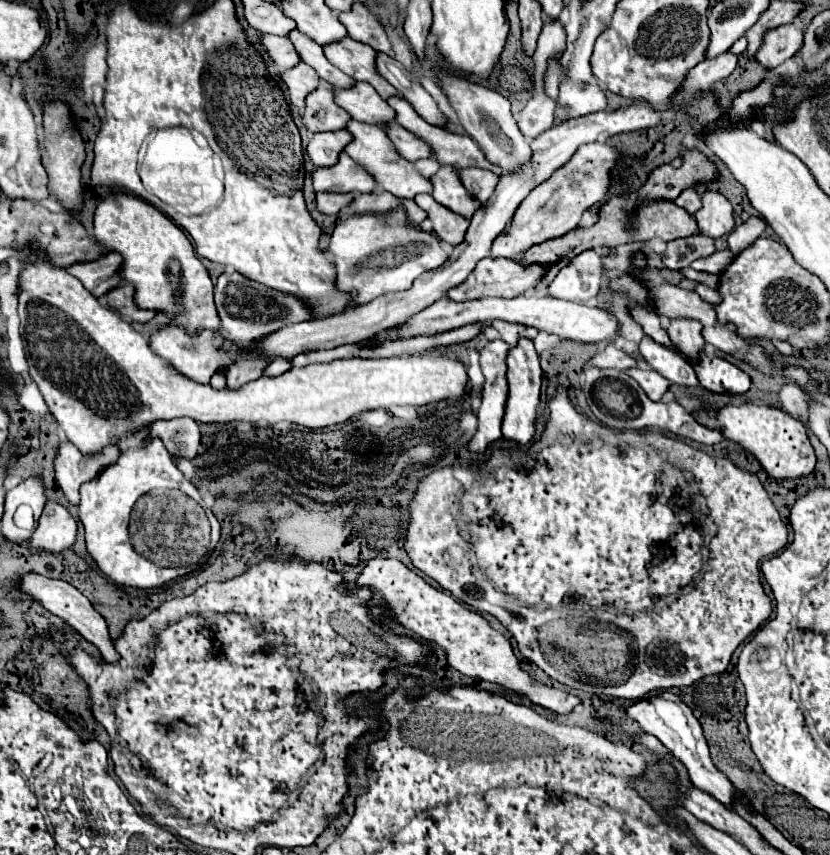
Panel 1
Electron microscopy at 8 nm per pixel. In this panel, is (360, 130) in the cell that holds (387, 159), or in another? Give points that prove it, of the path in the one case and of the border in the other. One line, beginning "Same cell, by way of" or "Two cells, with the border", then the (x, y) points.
Same cell, by way of (377, 145)

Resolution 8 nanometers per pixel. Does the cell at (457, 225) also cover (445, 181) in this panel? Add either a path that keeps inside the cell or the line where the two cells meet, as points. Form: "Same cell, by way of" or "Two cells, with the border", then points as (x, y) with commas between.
Two cells, with the border (431, 194), (439, 205), (445, 206), (448, 210), (461, 214), (464, 218), (470, 220)

